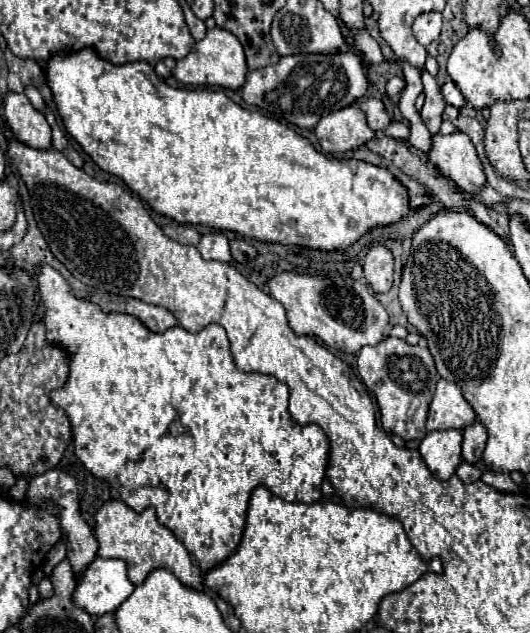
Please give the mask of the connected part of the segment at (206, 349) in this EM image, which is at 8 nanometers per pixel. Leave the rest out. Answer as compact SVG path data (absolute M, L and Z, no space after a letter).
M41 263L37 265L37 271L33 273L33 279L37 281L37 291L39 291L39 303L45 307L45 329L47 329L47 341L53 345L61 345L67 355L69 355L69 375L63 387L55 389L51 393L51 403L55 407L61 407L71 423L73 431L73 447L75 447L75 457L101 481L109 483L113 489L121 493L121 499L125 505L129 505L135 511L143 511L147 507L155 507L157 511L157 521L165 525L167 529L173 531L173 535L185 545L189 553L201 563L201 571L209 571L221 561L225 561L239 545L243 527L245 527L245 517L247 517L247 503L249 495L255 487L265 485L271 493L281 497L283 501L291 503L315 503L321 497L321 483L325 479L325 469L327 469L327 459L329 459L329 441L327 435L319 425L299 425L291 419L287 411L287 399L289 399L289 389L277 381L271 375L261 375L261 373L245 373L239 371L233 363L231 349L229 349L229 339L227 333L221 325L207 325L199 333L189 333L183 327L175 325L169 327L163 333L153 333L149 331L135 315L125 315L125 313L105 313L99 305L79 299L73 295L73 289L69 281L55 271L51 265Z

